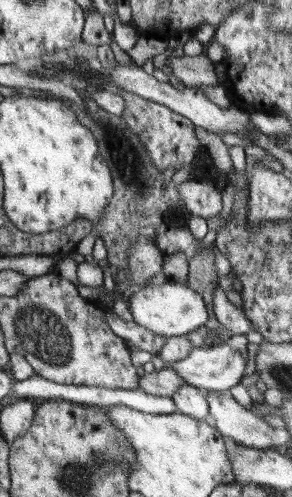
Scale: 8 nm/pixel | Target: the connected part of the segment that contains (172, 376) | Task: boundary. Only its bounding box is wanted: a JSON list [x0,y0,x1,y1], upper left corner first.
[138,367,186,397]

